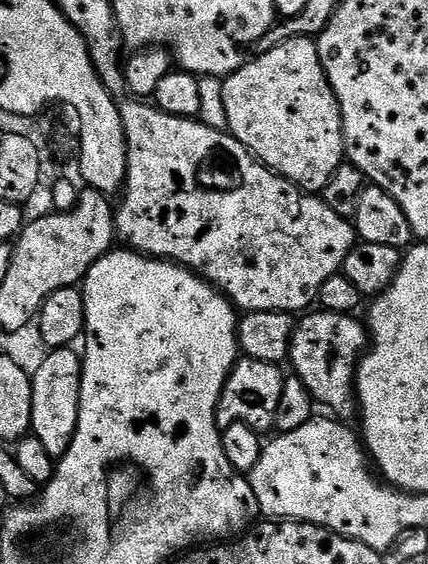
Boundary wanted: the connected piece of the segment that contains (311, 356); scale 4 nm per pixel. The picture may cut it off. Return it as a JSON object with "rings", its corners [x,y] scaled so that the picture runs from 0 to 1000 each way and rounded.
{"rings":[[[752,550],[710,559],[689,576],[689,594],[680,598],[680,628],[687,665],[727,693],[727,707],[738,718],[755,716],[766,732],[792,741],[829,738],[834,730],[834,697],[829,661],[850,624],[862,615],[862,589],[827,559],[778,557]]]}

